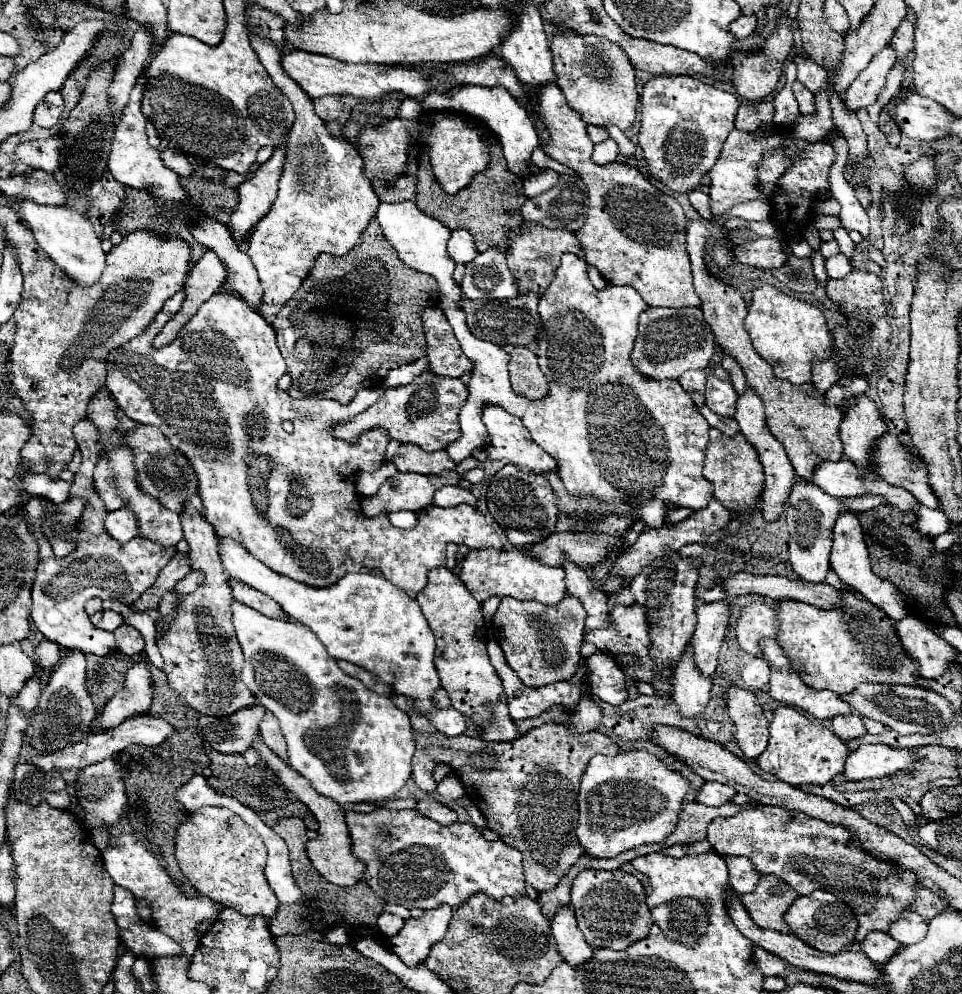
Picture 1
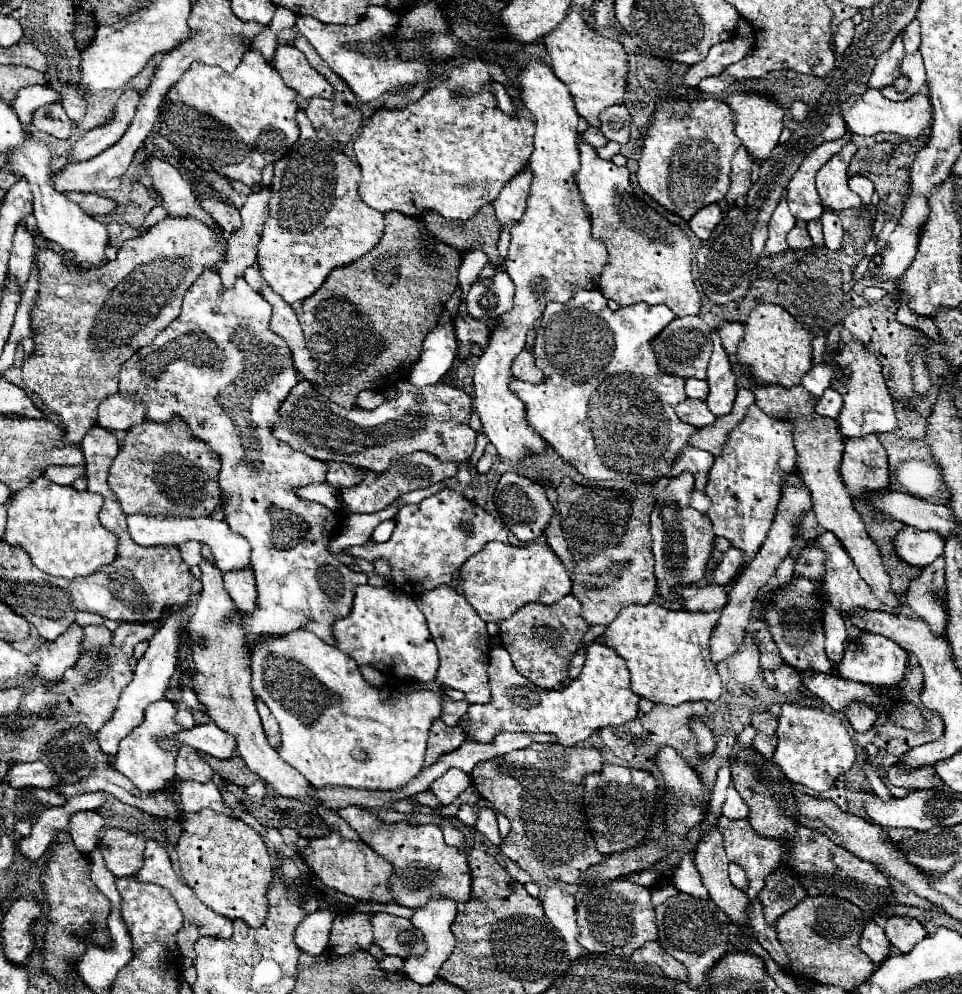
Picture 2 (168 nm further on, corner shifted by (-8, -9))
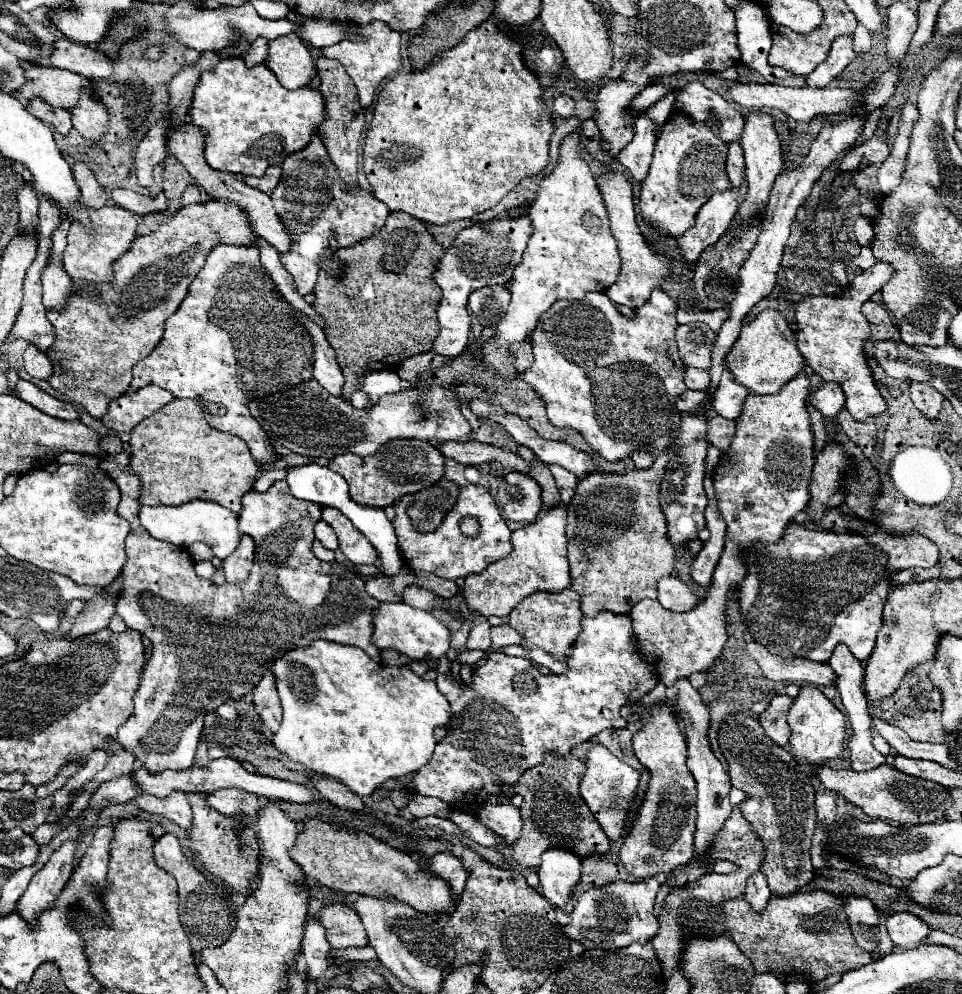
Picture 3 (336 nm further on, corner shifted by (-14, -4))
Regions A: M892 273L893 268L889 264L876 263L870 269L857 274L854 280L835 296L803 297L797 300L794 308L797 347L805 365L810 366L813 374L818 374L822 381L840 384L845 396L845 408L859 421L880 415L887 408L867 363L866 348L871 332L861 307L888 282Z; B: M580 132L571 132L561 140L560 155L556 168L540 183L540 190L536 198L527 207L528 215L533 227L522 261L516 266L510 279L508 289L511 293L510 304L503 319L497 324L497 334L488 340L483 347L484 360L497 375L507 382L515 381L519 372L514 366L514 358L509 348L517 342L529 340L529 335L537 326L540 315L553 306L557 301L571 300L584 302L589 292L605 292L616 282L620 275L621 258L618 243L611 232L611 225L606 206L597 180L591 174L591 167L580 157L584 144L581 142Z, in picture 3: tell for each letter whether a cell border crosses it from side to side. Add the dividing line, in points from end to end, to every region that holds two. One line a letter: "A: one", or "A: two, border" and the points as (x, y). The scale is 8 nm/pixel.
A: one
B: one

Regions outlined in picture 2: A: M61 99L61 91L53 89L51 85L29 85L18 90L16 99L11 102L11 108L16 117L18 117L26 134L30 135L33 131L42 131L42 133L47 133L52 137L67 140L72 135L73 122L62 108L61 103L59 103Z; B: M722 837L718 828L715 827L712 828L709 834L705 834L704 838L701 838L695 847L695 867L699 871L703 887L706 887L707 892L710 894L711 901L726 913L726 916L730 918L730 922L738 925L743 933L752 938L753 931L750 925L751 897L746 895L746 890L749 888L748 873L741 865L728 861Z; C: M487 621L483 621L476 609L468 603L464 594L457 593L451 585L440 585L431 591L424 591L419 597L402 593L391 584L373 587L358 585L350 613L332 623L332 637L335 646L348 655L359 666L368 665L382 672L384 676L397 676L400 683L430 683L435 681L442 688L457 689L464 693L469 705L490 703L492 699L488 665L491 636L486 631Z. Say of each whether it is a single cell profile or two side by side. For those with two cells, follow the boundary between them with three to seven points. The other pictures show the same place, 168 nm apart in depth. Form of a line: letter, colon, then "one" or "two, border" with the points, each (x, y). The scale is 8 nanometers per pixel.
A: two, border (58, 102), (45, 104), (33, 113), (32, 127), (34, 130)
B: two, border (729, 862), (727, 869), (729, 880), (745, 892)
C: two, border (416, 597), (416, 605), (425, 618), (427, 628), (438, 654), (435, 680)

